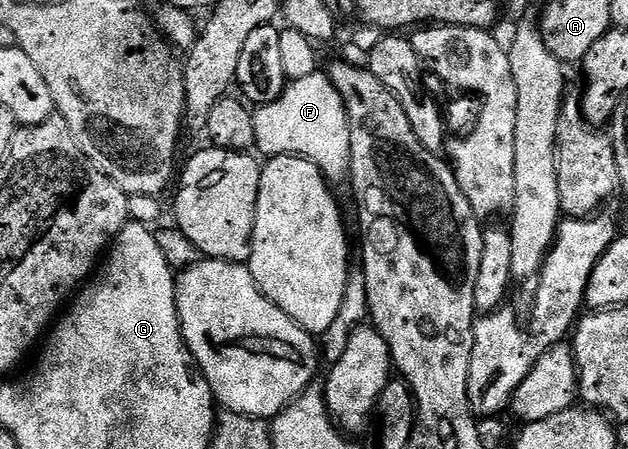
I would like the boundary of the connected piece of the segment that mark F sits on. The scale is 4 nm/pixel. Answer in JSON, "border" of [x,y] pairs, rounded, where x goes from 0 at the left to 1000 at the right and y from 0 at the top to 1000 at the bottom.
{"border":[[[505,158],[500,167],[487,167],[487,176],[459,180],[452,209],[433,234],[412,236],[401,263],[409,343],[420,341],[422,352],[484,350],[510,374],[510,385],[529,416],[556,401],[561,339],[554,249],[521,160]]]}

